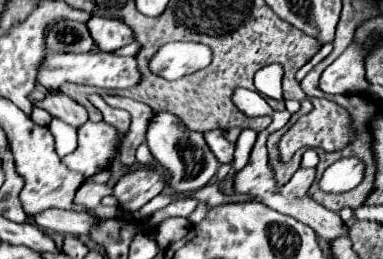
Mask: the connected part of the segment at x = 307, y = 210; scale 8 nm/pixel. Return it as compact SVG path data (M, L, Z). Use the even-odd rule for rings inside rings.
M288 111L272 113L272 123L270 123L264 131L258 133L258 139L256 139L254 149L252 149L252 153L250 153L248 165L246 165L242 171L238 171L238 175L234 177L234 191L236 191L236 193L250 193L250 195L260 197L262 203L268 205L270 209L276 209L276 211L280 211L280 213L284 213L284 215L296 217L298 221L310 225L310 227L312 227L320 237L324 237L324 239L330 239L330 241L332 241L332 239L344 237L344 235L348 235L348 227L344 225L344 221L340 219L340 215L334 213L334 211L330 211L330 209L326 209L324 205L320 205L320 203L316 203L314 199L308 197L308 187L310 187L312 181L314 181L316 169L304 169L304 167L300 167L300 169L294 173L294 177L292 177L286 185L280 187L280 185L274 183L272 167L270 167L270 163L268 163L266 139L268 139L268 133L274 131L274 127L284 127L284 125L288 123L288 119L290 119L290 113L288 113Z

